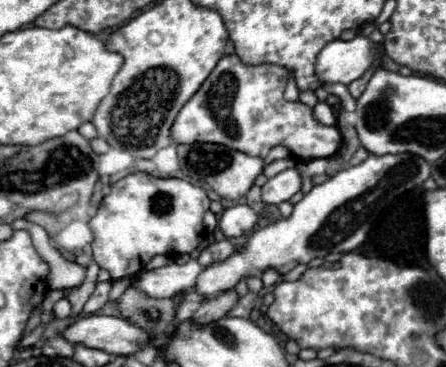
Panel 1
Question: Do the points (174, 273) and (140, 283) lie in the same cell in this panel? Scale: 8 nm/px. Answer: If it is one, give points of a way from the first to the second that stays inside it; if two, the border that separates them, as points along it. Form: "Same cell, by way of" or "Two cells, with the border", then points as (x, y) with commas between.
Same cell, by way of (158, 277)

